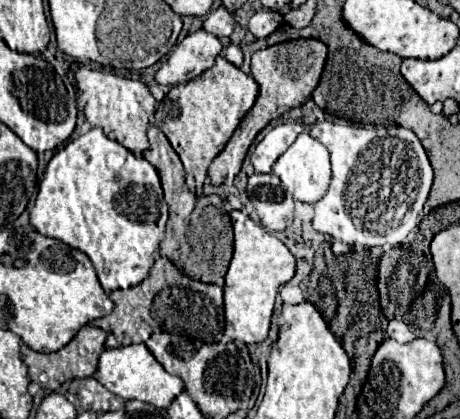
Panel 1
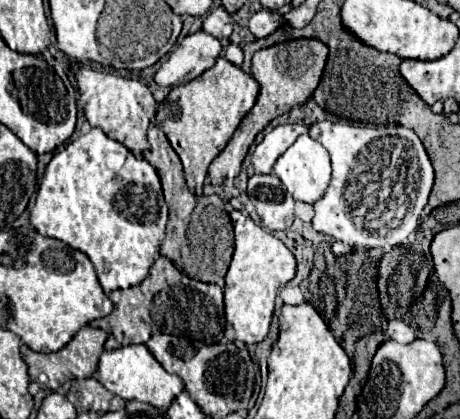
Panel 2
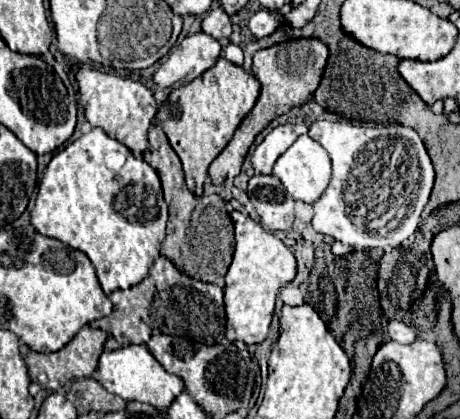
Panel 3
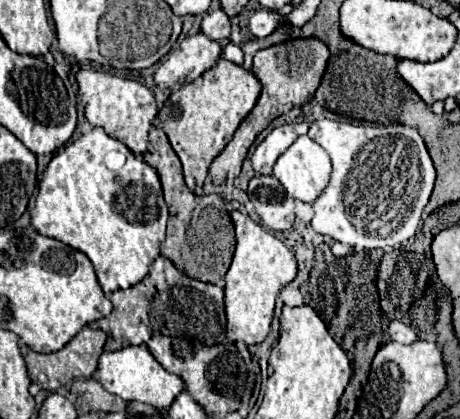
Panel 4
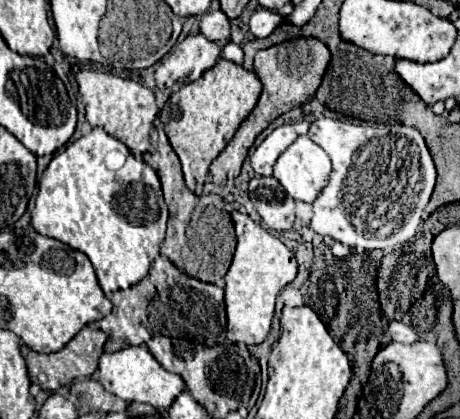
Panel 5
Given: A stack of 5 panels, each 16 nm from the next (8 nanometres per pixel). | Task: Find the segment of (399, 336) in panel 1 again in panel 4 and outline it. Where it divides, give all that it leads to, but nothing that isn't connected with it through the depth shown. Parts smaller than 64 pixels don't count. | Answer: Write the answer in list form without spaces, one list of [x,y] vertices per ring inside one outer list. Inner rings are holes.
[[[392,320],[392,322],[390,322],[388,332],[390,332],[392,340],[396,340],[396,342],[400,342],[400,344],[412,344],[412,342],[418,340],[416,332],[414,332],[410,326],[406,326],[404,322],[398,322],[398,320]]]

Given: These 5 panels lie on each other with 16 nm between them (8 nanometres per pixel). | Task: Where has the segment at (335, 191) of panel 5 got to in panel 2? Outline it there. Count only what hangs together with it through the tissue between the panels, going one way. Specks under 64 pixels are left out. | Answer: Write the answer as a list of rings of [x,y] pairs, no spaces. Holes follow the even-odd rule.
[[[349,121],[314,122],[308,132],[314,140],[318,140],[332,158],[332,180],[326,194],[314,202],[314,220],[312,226],[316,232],[328,234],[352,248],[396,248],[404,244],[420,226],[422,208],[428,202],[432,184],[434,184],[434,168],[426,154],[422,140],[412,132],[412,128],[404,126],[359,126]]]

